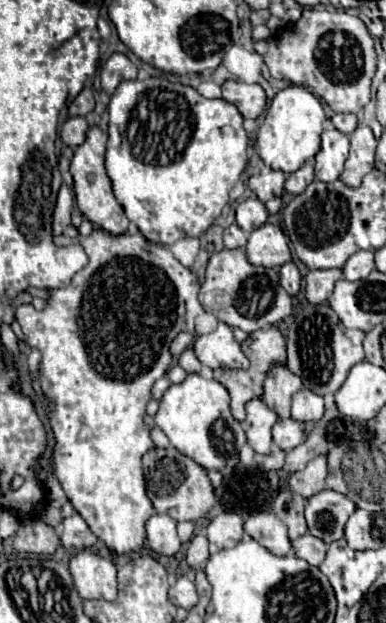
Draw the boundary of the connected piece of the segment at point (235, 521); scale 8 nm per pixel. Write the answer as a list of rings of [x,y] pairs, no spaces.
[[[222,513],[214,517],[206,529],[208,541],[218,549],[234,547],[242,539],[242,517],[236,513]]]

